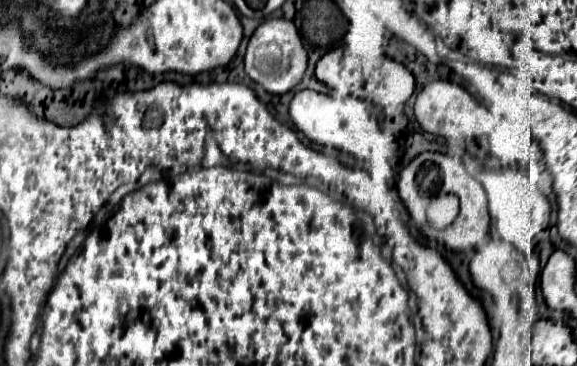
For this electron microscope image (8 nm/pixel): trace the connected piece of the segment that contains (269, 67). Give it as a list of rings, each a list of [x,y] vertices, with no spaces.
[[[267,19],[263,21],[249,39],[245,53],[245,73],[251,81],[261,85],[267,93],[283,95],[291,91],[305,75],[309,57],[298,29],[287,19]]]

